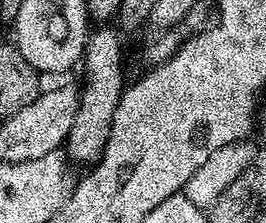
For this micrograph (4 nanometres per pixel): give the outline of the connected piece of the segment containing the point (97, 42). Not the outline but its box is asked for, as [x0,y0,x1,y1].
[67,24,123,164]

